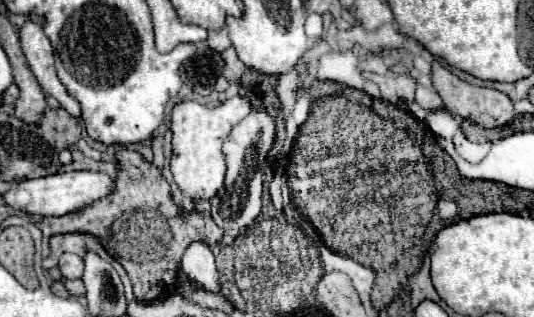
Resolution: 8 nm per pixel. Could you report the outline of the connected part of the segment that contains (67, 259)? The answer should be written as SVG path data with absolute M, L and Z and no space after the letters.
M63 253L59 259L59 271L65 279L81 279L83 277L83 259L75 253Z

